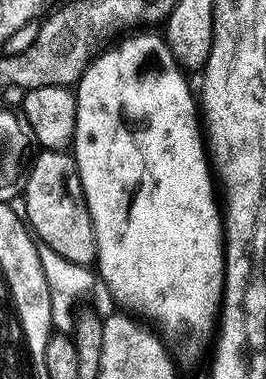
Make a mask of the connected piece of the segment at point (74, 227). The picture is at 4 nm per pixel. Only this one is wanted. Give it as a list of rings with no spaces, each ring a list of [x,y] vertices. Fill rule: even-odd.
[[[41,149],[31,159],[23,202],[24,210],[28,213],[27,225],[43,245],[53,249],[63,260],[83,268],[91,267],[96,262],[96,233],[84,199],[76,160],[71,153],[63,149]]]

